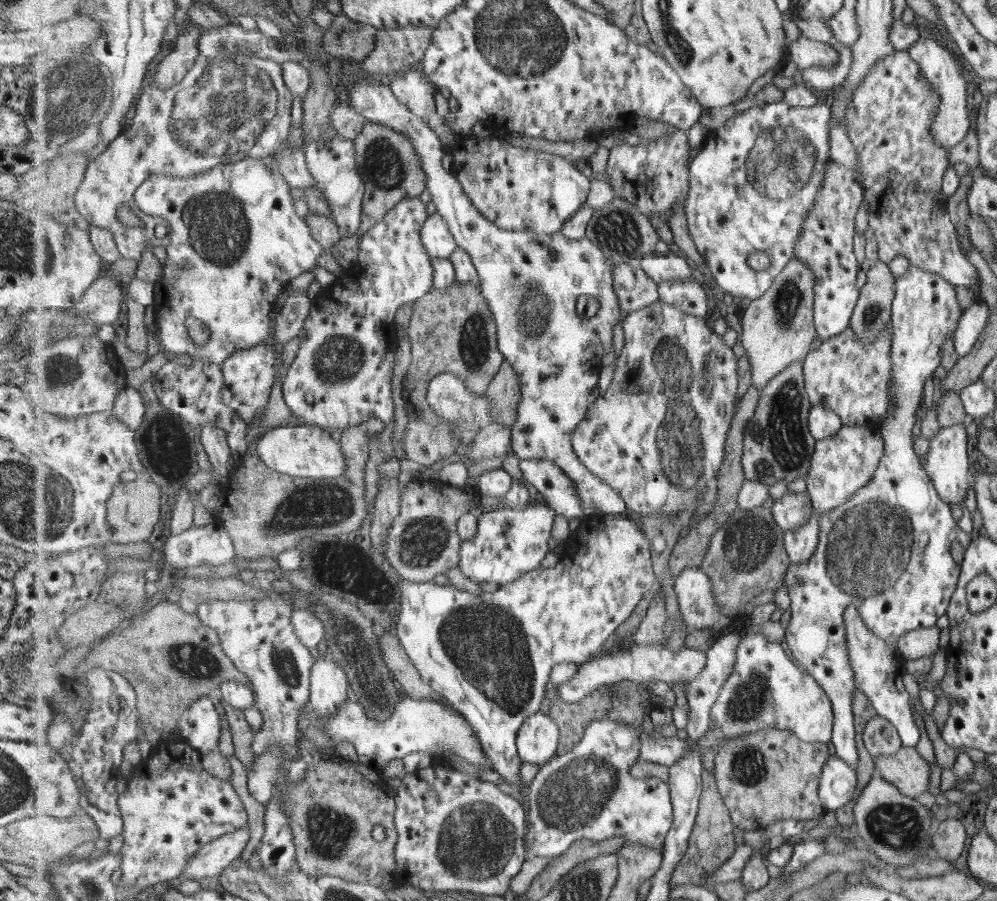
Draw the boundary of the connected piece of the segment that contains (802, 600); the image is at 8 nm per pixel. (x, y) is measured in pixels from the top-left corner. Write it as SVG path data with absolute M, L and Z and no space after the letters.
M909 265L904 275L895 276L893 278L894 297L890 304L890 328L891 334L891 350L890 354L893 357L893 369L891 370L891 382L892 382L892 396L893 396L893 410L887 414L886 418L883 418L883 422L879 424L877 435L881 435L881 441L883 441L883 454L881 454L878 463L878 469L875 473L873 480L869 482L867 486L859 489L855 496L850 501L847 501L841 505L837 505L837 508L825 513L820 516L820 524L822 536L819 539L819 548L815 549L815 556L807 563L801 565L791 564L790 568L787 569L787 577L785 577L783 588L787 589L788 596L790 598L790 609L792 612L792 618L788 627L786 628L786 642L791 650L791 653L795 659L801 664L805 670L813 674L821 684L821 688L826 690L827 696L829 696L833 707L834 707L834 734L832 735L832 744L835 746L835 752L843 761L857 767L859 762L859 754L857 754L857 744L855 744L855 722L853 722L853 698L855 698L855 690L858 690L857 681L855 681L853 666L850 660L849 641L847 641L848 631L845 628L845 610L851 606L856 606L856 609L866 625L867 629L872 631L872 634L879 636L881 640L885 640L885 644L896 648L897 638L906 634L909 630L916 630L920 627L930 628L935 626L935 621L943 614L946 613L947 606L951 602L954 595L954 591L957 588L959 576L961 576L961 566L951 558L951 542L959 542L963 549L967 548L970 544L971 536L961 531L957 527L957 521L951 516L949 509L950 506L940 497L934 482L927 474L925 468L921 466L921 462L917 462L913 450L911 450L911 428L915 424L915 410L917 410L917 404L919 404L919 398L921 398L921 386L927 378L933 374L935 366L939 364L939 353L943 352L942 344L946 338L953 338L953 331L957 327L957 321L961 318L963 310L959 308L957 303L957 296L955 296L954 285L949 284L939 276L939 274L933 274L931 271L921 270L921 268L915 268Z

